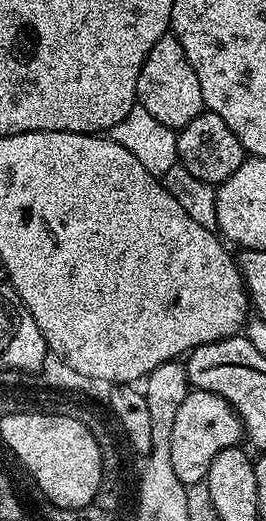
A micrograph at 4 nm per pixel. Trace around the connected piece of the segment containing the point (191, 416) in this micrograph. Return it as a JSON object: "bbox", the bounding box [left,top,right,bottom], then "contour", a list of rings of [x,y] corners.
{"bbox":[172,388,243,486],"contour":[[[191,388],[184,403],[177,410],[172,428],[172,468],[176,471],[180,483],[187,486],[205,481],[208,467],[212,467],[212,459],[216,459],[220,451],[235,448],[243,437],[242,420],[225,399],[212,391]]]}

